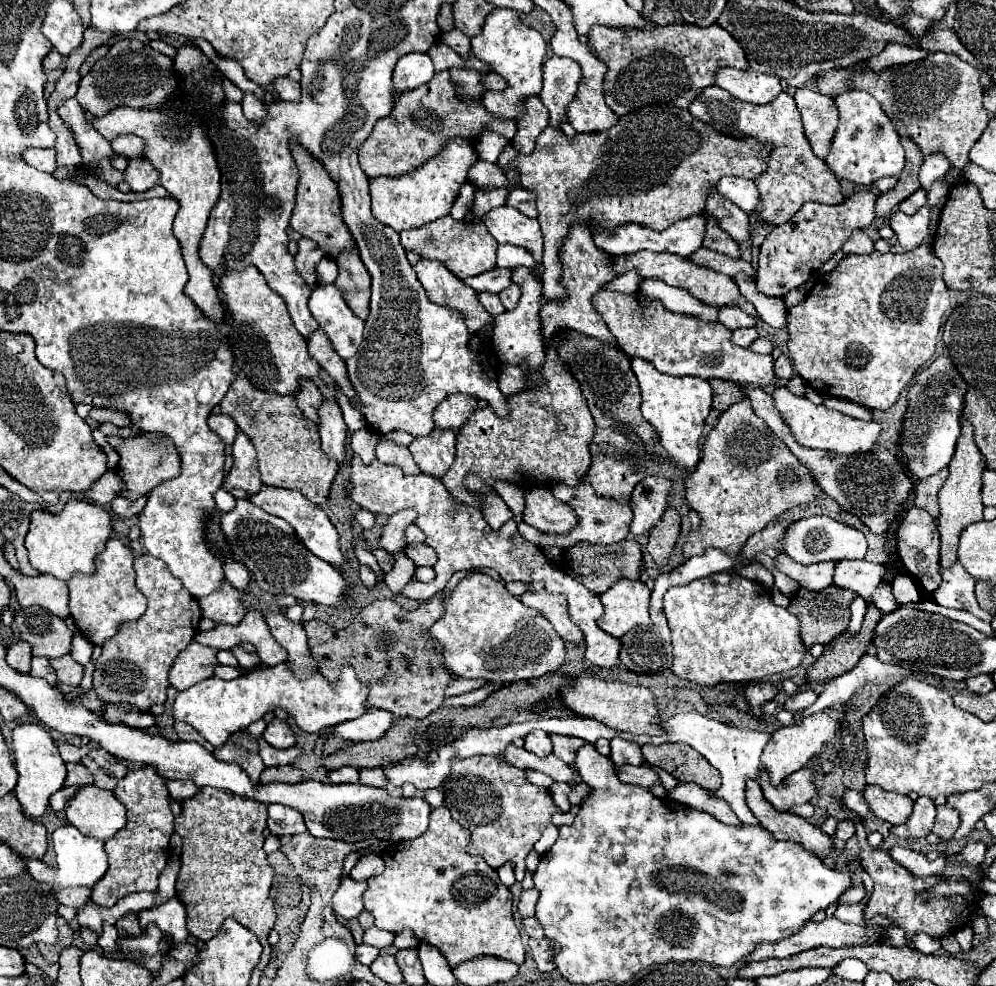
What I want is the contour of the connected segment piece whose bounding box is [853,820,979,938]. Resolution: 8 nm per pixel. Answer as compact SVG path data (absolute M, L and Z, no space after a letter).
M853 820L853 822L857 828L855 836L857 836L859 848L861 848L861 864L875 882L875 890L869 896L869 902L865 908L865 918L873 918L875 914L881 914L881 916L891 918L899 928L903 928L911 936L917 932L925 932L933 938L943 938L943 936L955 934L957 930L963 928L963 924L967 924L969 914L979 908L977 898L973 898L973 894L971 894L971 898L959 898L959 896L945 896L945 898L937 898L937 900L921 898L919 896L921 890L927 890L929 886L933 886L933 882L937 882L937 876L927 876L927 878L913 876L907 868L893 862L887 852L871 848L867 844L867 832L863 828L863 822L861 820Z

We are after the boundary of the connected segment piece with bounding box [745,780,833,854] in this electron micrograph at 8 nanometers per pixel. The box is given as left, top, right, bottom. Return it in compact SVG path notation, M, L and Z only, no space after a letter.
M747 780L745 788L745 800L749 810L755 814L759 824L769 830L779 840L793 840L801 844L805 850L811 850L819 854L819 850L833 848L833 842L829 836L825 836L817 826L809 824L805 818L791 814L791 812L779 812L765 802L765 796L761 792L761 786L755 780Z

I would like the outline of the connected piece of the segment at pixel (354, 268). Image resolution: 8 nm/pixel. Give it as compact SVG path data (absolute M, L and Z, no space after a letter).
M353 248L351 252L339 254L335 262L339 266L339 276L335 280L337 288L345 294L347 306L361 320L367 320L369 296L371 296L371 278L369 278L369 272L365 270L365 266L357 254L357 248Z

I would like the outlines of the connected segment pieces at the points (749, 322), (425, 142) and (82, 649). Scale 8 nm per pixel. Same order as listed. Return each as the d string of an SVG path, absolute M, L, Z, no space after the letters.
M723 306L717 314L717 322L723 324L729 330L737 330L737 328L747 328L747 326L755 326L757 320L753 316L749 316L747 312L743 312L739 306Z
M435 72L435 76L427 84L397 96L393 112L375 124L373 134L359 148L359 164L369 178L409 174L411 170L437 156L451 138L467 138L471 144L475 144L483 128L505 136L509 142L517 132L515 120L495 118L483 106L481 98L473 102L461 102L451 74Z
M81 634L73 636L73 648L71 648L71 656L79 662L79 664L87 664L91 660L91 650L93 646L89 646L89 642L85 642L85 638Z

